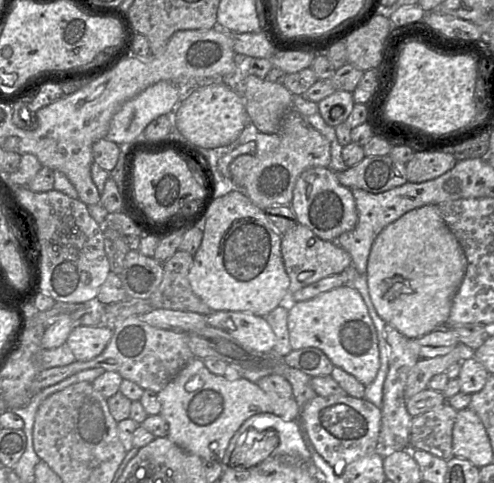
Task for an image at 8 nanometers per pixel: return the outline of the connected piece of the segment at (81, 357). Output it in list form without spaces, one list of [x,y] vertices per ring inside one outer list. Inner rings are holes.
[[[76,325],[66,341],[76,361],[86,362],[99,356],[108,345],[113,330],[106,325]]]

